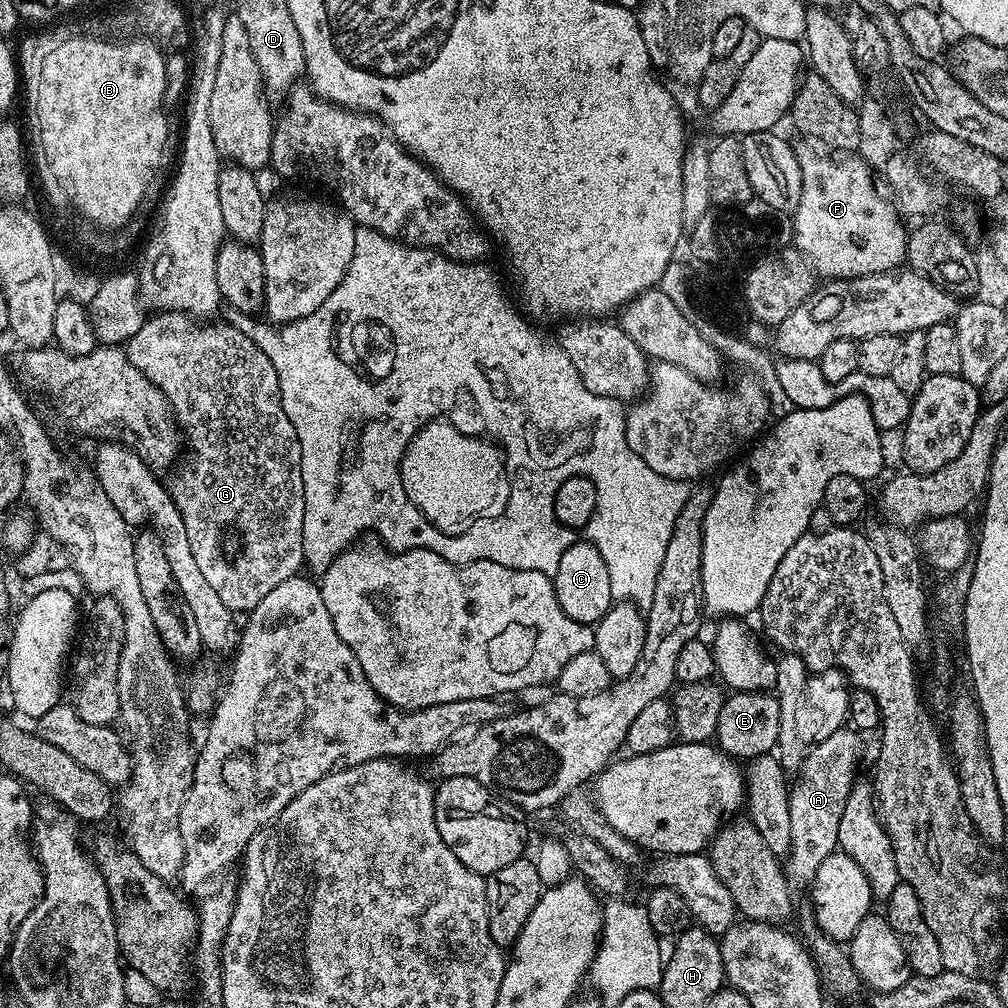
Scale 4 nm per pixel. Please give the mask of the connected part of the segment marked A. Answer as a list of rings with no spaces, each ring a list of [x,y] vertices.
[[[851,727],[839,728],[830,738],[811,745],[804,758],[804,767],[800,769],[788,793],[790,802],[790,850],[782,867],[788,877],[789,885],[811,885],[814,874],[818,874],[818,866],[838,848],[838,822],[842,822],[842,810],[846,810],[846,798],[850,798],[854,785],[857,783],[856,763],[860,760],[860,740]]]

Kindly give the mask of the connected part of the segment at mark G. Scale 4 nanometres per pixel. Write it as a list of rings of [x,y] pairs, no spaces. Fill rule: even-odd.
[[[162,310],[154,315],[156,316],[152,317],[151,315],[148,319],[145,319],[137,334],[128,339],[124,351],[129,362],[134,364],[165,394],[170,402],[177,424],[186,429],[186,444],[187,447],[188,444],[192,447],[192,453],[188,457],[185,455],[179,461],[175,471],[171,473],[171,476],[173,476],[170,491],[174,506],[178,506],[178,514],[182,514],[182,522],[186,522],[186,534],[190,534],[192,539],[194,558],[198,558],[198,566],[202,569],[202,575],[209,580],[210,587],[217,592],[218,598],[222,598],[226,608],[230,609],[234,614],[240,614],[240,612],[241,614],[247,614],[256,609],[258,603],[262,602],[275,587],[280,586],[282,582],[288,581],[290,577],[299,575],[305,565],[305,535],[303,534],[305,491],[302,487],[302,446],[298,442],[298,434],[294,434],[294,426],[290,426],[290,418],[282,409],[278,374],[275,373],[270,358],[267,358],[266,354],[263,353],[260,344],[254,342],[248,335],[243,334],[235,324],[230,322],[229,324],[218,321],[200,323],[197,319],[189,316],[188,313],[178,311],[166,312]],[[227,524],[237,524],[244,531],[246,559],[236,560],[233,564],[224,557],[223,532]]]

